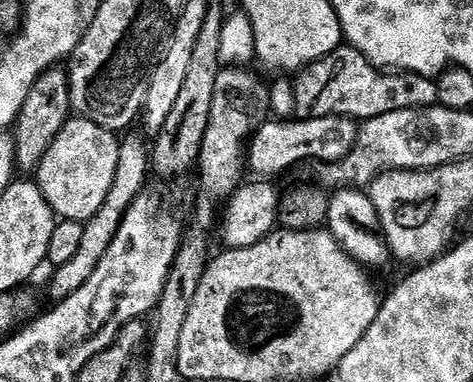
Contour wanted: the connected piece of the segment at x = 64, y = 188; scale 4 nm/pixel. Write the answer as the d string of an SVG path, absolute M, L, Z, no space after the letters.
M86 116L69 117L67 124L60 129L38 167L39 188L52 205L52 210L61 219L87 223L106 203L106 196L109 195L114 182L114 174L118 170L120 143L121 139L113 131L90 121Z

